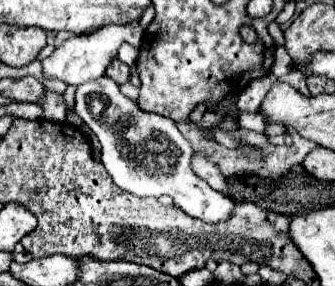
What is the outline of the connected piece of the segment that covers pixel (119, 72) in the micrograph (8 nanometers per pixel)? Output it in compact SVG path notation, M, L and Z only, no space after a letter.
M116 58L116 60L112 60L110 68L106 70L106 76L110 76L112 80L116 80L118 84L128 84L132 74L130 74L130 68L128 68L124 62L120 62L120 60Z

